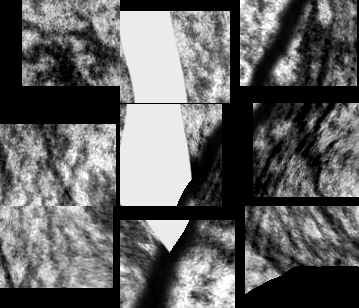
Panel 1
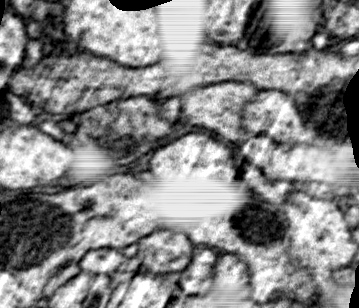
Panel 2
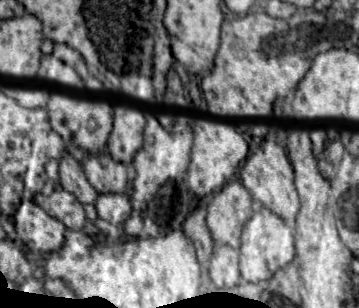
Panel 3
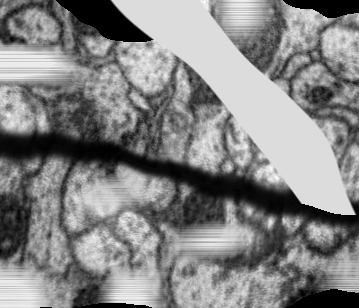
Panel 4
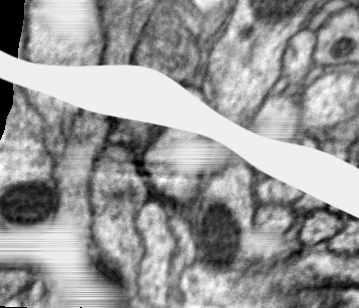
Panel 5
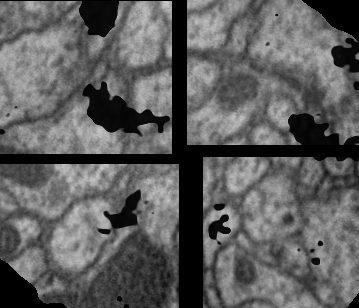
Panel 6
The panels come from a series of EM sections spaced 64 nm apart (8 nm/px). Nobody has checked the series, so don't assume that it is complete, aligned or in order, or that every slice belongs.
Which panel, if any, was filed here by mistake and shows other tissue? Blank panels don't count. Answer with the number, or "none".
1

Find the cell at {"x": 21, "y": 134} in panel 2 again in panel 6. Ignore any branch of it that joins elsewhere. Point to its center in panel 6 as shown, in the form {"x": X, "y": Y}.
{"x": 75, "y": 241}

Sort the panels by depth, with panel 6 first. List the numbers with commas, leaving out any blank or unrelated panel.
6, 3, 4, 5, 2

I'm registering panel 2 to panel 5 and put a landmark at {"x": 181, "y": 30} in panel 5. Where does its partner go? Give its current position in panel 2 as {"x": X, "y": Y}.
{"x": 102, "y": 141}

